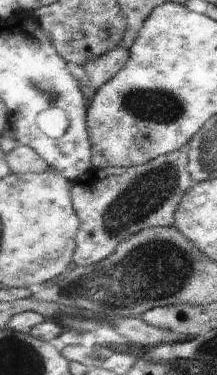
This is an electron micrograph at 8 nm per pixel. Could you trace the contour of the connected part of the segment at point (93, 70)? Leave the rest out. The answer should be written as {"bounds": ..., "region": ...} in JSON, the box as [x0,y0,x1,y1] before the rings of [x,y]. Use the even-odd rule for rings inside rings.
{"bounds":[84,48,129,93],"region":[[[114,48],[99,58],[89,61],[84,67],[88,79],[90,79],[91,89],[84,88],[89,93],[104,85],[115,73],[125,66],[129,58],[129,50],[124,48]]]}

